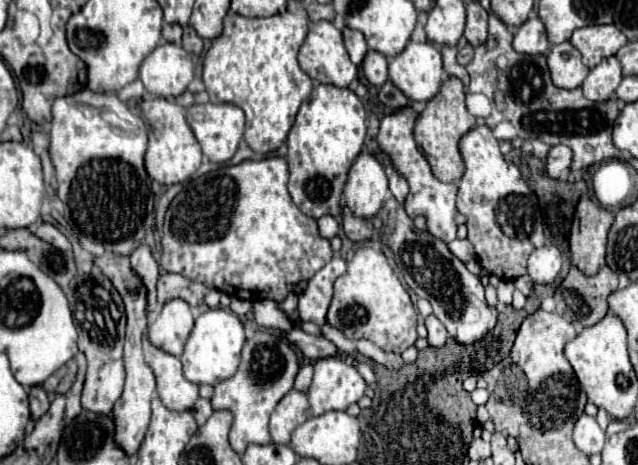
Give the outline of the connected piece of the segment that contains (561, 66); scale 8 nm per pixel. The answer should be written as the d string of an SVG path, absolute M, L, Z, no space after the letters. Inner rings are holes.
M567 41L551 47L551 53L547 55L547 65L553 83L563 89L575 89L587 77L587 69L581 63L581 53Z

